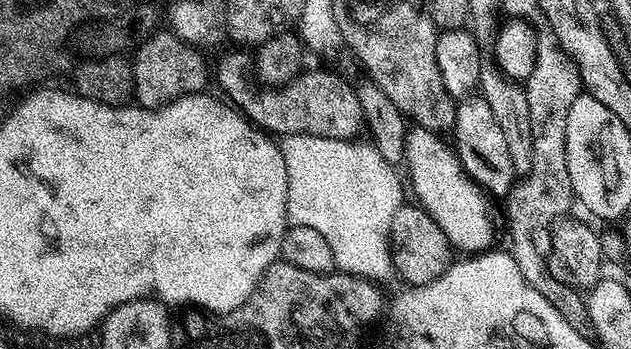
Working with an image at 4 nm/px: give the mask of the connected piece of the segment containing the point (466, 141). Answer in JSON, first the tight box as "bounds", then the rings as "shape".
{"bounds":[452,94,516,197],"shape":[[[471,94],[457,101],[452,136],[456,140],[455,152],[470,179],[491,197],[504,195],[507,197],[516,180],[513,160],[507,151],[502,128],[499,127],[498,120],[495,119],[494,112],[491,111],[483,95]]]}

